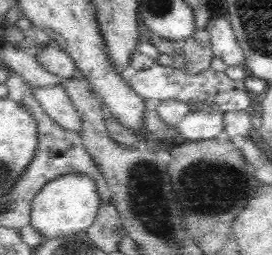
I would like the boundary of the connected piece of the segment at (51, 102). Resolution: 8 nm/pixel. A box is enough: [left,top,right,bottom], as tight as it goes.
[29,84,82,134]

